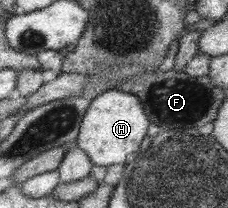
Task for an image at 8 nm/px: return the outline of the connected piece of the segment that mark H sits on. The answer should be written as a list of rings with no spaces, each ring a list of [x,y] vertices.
[[[112,88],[99,94],[92,101],[87,113],[84,114],[80,135],[74,144],[85,152],[95,166],[123,164],[126,163],[129,154],[139,152],[143,138],[147,136],[147,126],[151,124],[149,120],[138,95]]]

